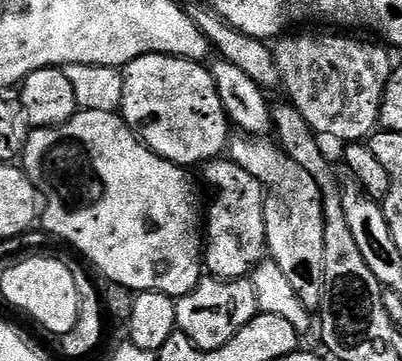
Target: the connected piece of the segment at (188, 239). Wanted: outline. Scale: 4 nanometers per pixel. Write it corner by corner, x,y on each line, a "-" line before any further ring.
80,110
71,120
62,123
60,126
45,126
36,128
28,135
28,143
24,146
22,155
22,169
28,179
38,187
42,199
42,226
49,230
56,238
69,242
78,253
84,258
89,258
94,265
100,269
103,277
122,284
127,290
133,292
158,292
169,294
171,298
178,299
182,295
190,293
197,286
202,277
202,251
206,241
206,210
200,206
200,194
192,183
192,178
187,169
182,166
175,166
172,162
166,161
154,151
145,146
136,137
136,131
128,127
128,123
116,112
94,112
93,110

